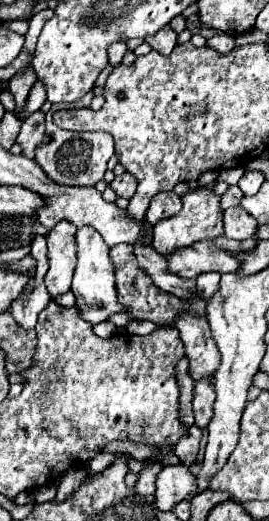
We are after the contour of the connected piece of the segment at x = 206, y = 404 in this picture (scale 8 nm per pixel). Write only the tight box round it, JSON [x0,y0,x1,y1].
[193,377,215,429]

